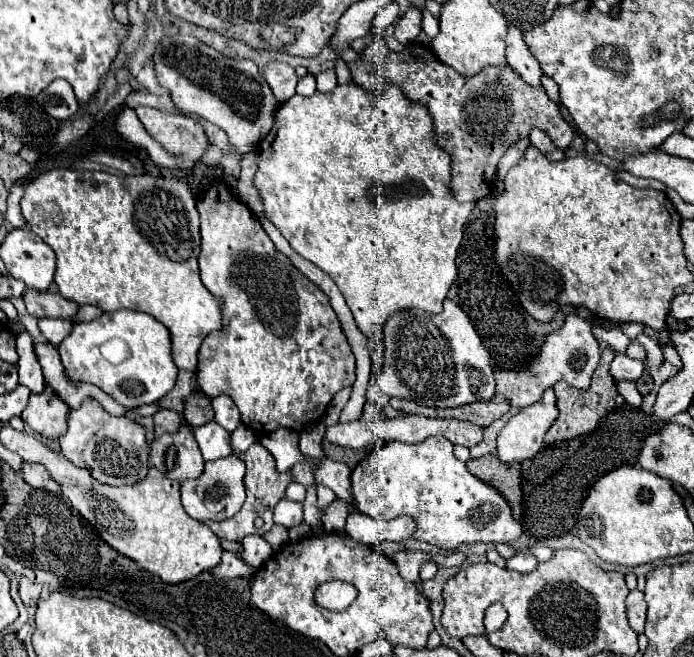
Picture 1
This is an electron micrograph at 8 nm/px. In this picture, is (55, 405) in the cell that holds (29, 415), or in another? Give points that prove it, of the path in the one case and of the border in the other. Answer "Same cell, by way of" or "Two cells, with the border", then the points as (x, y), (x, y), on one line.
Same cell, by way of (50, 411)

